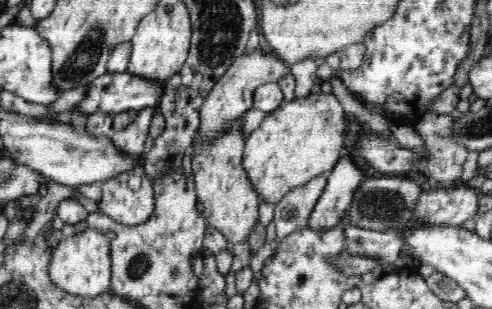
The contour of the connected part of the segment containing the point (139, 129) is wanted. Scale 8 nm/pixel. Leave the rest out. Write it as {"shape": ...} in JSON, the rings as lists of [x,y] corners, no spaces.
{"shape":[[[145,107],[139,110],[137,119],[122,131],[113,132],[110,136],[113,144],[129,156],[139,156],[144,149],[145,140],[149,135],[151,120],[154,116],[154,107]]]}

